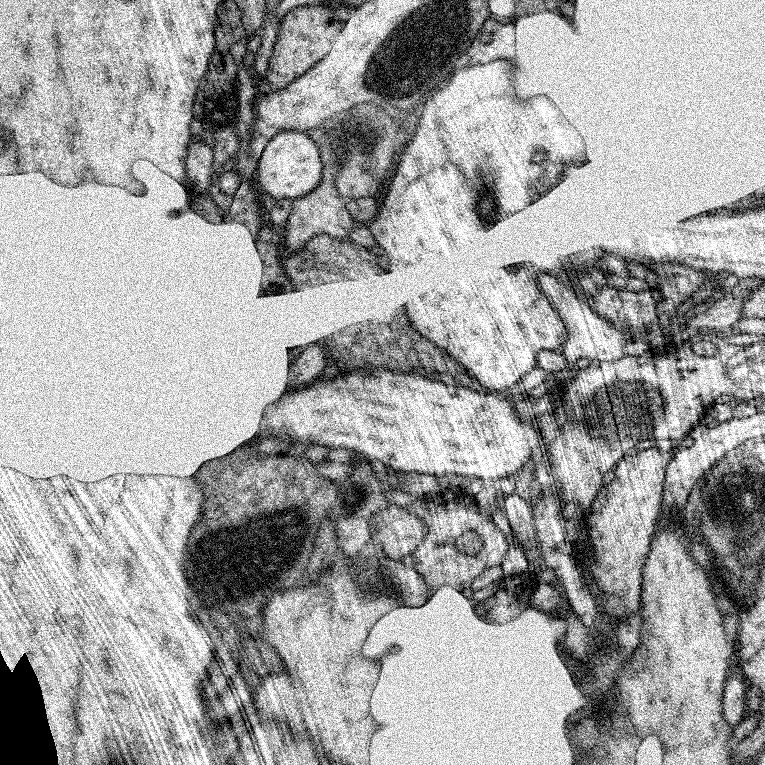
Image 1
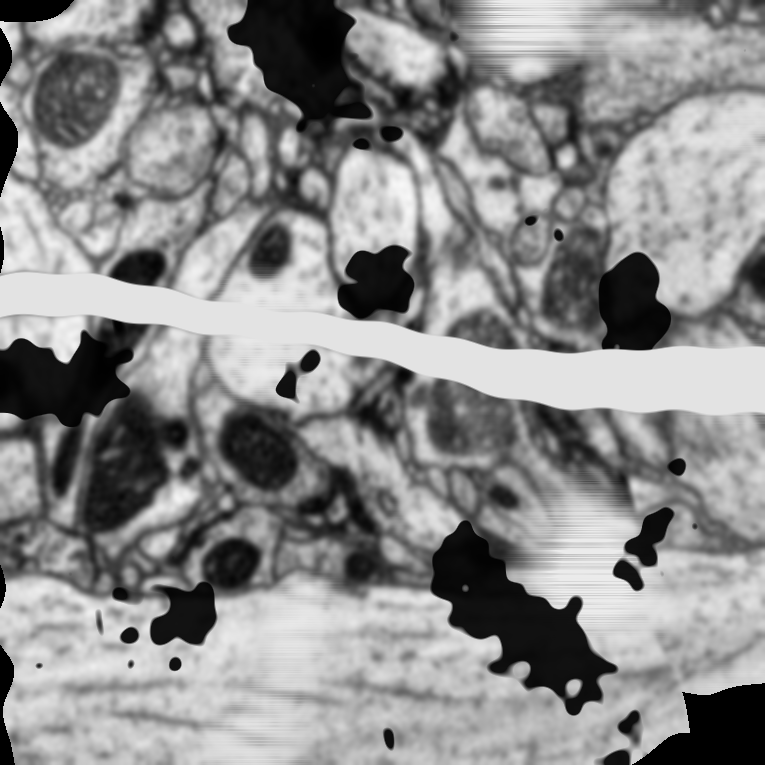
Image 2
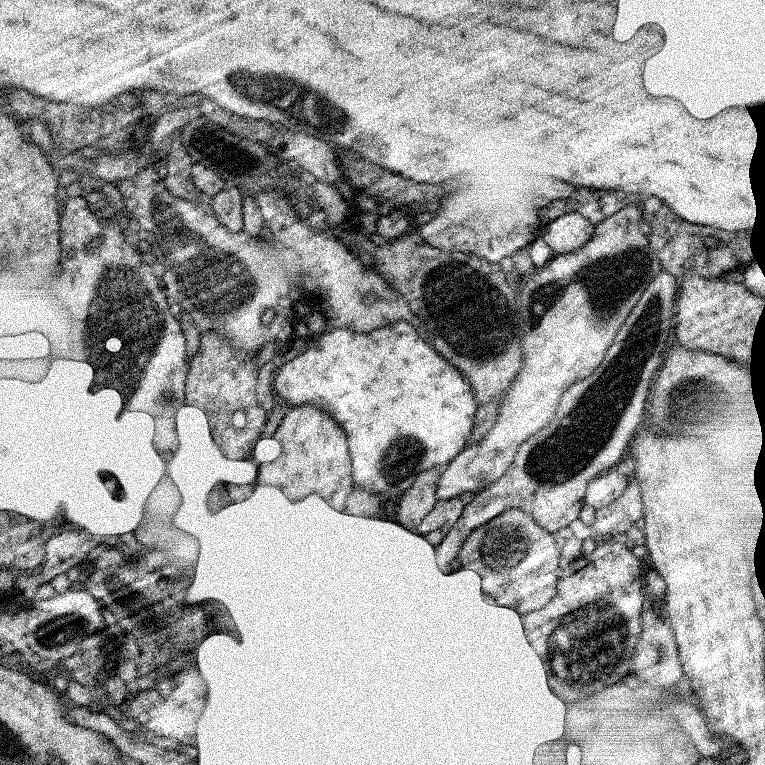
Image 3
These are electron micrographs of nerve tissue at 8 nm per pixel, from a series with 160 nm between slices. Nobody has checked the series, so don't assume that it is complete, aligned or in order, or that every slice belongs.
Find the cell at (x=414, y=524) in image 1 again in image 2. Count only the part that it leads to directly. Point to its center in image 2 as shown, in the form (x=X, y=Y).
(x=462, y=491)

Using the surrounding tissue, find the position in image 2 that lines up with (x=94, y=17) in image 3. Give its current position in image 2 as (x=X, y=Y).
(x=659, y=608)

